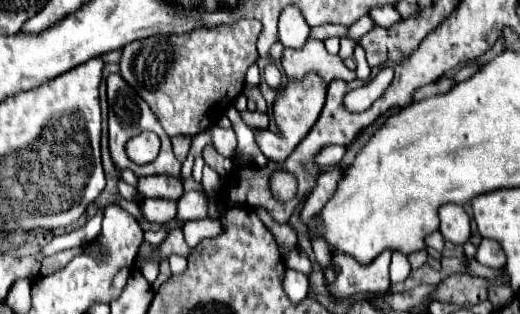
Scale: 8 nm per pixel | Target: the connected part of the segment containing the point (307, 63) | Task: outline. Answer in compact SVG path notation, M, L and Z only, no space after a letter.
M309 37L303 45L303 49L283 49L281 55L281 67L289 79L299 79L309 71L319 73L325 83L333 79L343 79L343 81L353 81L355 71L347 69L339 55L331 55L323 41Z

